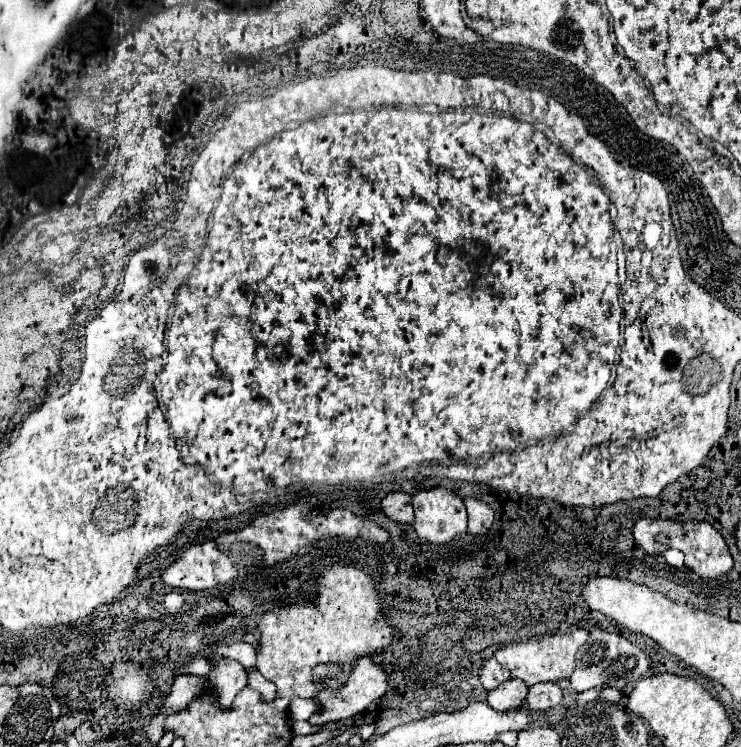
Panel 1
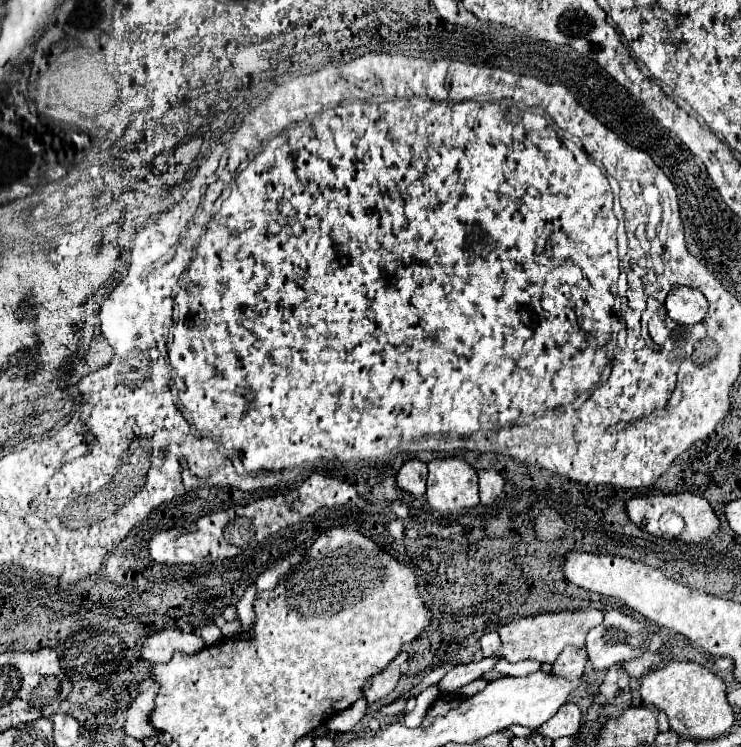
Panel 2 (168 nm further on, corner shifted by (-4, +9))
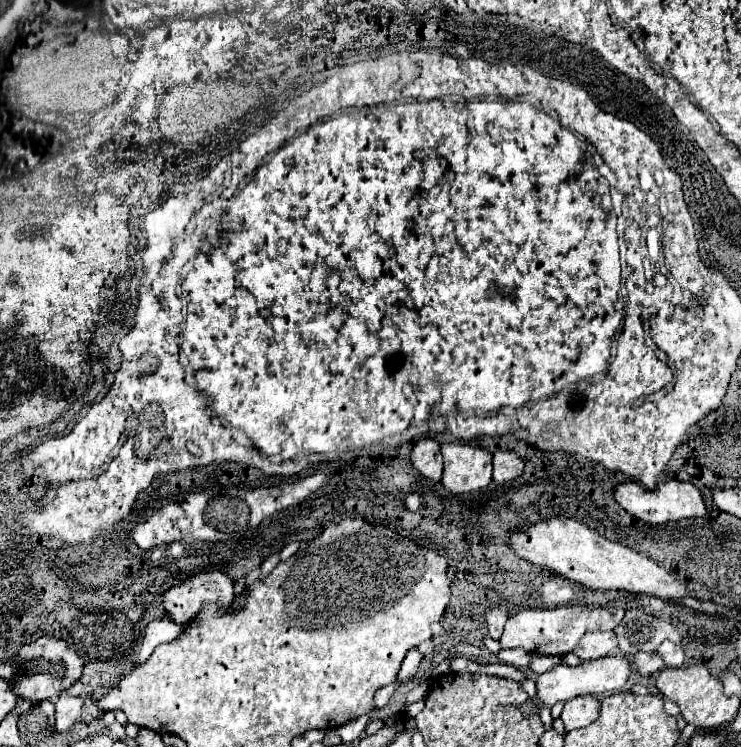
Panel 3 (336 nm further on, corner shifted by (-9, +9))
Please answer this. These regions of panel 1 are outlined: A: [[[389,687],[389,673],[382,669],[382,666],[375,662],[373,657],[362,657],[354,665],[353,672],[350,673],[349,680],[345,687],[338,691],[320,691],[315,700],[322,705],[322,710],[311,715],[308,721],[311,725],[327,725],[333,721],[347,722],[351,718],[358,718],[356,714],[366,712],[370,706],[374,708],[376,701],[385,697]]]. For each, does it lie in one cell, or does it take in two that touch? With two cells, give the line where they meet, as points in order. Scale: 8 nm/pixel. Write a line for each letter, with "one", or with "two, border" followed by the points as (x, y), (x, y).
A: one

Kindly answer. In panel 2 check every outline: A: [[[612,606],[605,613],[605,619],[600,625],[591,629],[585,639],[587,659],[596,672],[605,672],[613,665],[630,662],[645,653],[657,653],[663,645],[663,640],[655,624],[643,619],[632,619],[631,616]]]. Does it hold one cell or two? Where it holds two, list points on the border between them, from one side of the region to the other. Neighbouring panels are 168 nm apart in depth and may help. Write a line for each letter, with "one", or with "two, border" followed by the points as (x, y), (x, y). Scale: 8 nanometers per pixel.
A: one

